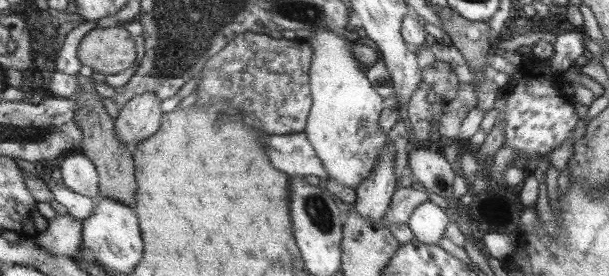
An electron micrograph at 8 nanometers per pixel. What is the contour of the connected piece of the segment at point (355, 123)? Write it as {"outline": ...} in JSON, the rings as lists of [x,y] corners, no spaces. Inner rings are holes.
{"outline":[[[333,29],[313,31],[307,43],[314,50],[310,64],[313,107],[306,125],[306,137],[321,160],[328,177],[351,189],[361,185],[375,169],[388,142],[380,117],[387,102],[373,89],[366,70],[353,56],[353,41]]]}

